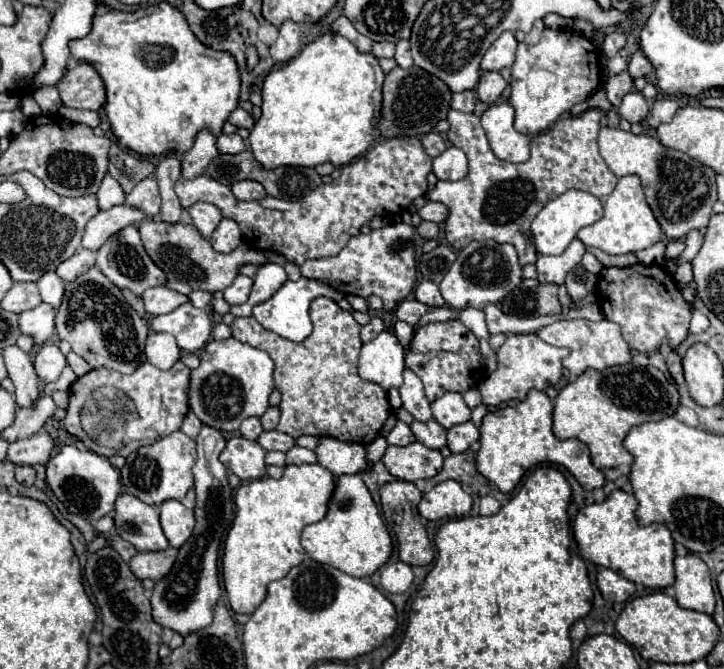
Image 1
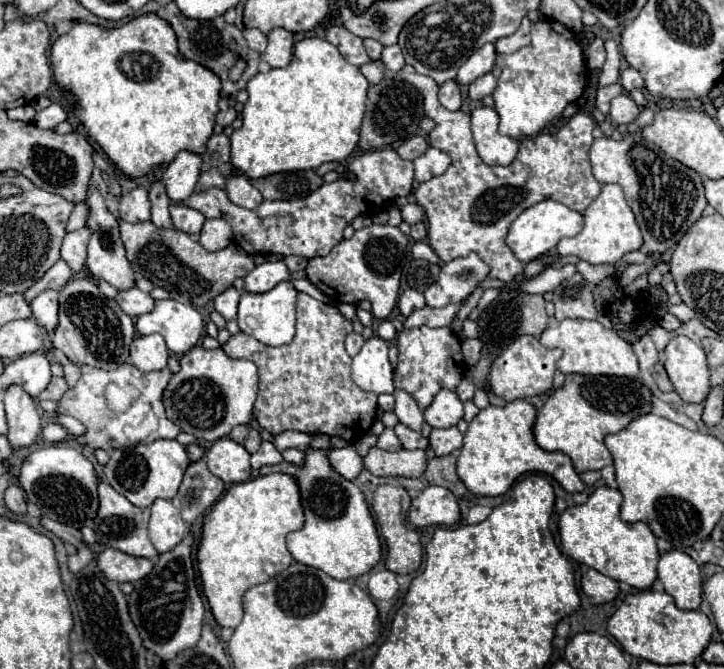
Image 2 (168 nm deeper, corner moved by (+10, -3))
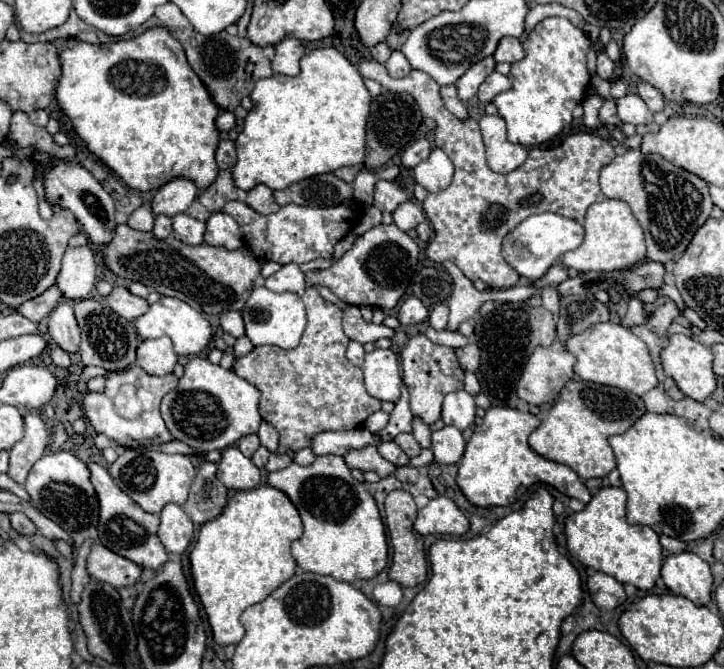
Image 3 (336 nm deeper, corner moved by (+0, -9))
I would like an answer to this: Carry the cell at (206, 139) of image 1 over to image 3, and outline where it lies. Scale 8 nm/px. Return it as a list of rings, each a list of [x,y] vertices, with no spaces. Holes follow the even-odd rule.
[[[176,177],[158,189],[158,193],[152,199],[152,211],[154,215],[172,217],[176,213],[186,211],[196,197],[198,187],[194,185],[194,181],[186,177]]]

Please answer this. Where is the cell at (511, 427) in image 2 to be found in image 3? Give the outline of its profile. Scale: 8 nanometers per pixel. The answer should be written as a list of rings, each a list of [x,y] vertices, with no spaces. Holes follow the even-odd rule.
[[[492,407],[486,411],[482,423],[474,429],[472,439],[466,443],[466,451],[458,469],[456,483],[462,493],[478,507],[510,505],[520,487],[530,487],[534,483],[548,483],[568,497],[576,497],[582,503],[592,499],[584,481],[568,467],[546,457],[540,457],[530,445],[530,433],[540,425],[540,419],[528,411],[518,411],[510,407]]]

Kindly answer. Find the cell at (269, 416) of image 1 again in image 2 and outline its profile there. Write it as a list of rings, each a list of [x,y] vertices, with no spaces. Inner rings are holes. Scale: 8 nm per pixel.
[[[250,429],[248,437],[246,437],[246,441],[244,441],[244,447],[246,447],[246,451],[248,451],[248,453],[256,453],[256,451],[258,451],[258,447],[260,447],[260,443],[262,443],[262,437],[260,437],[260,433],[258,433],[256,429]]]

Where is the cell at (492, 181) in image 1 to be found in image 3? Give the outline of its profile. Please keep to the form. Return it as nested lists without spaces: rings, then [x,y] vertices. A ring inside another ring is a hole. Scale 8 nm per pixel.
[[[360,59],[358,71],[366,79],[378,81],[392,93],[410,93],[422,115],[432,117],[436,121],[436,147],[444,149],[444,153],[452,159],[456,171],[450,187],[438,193],[428,193],[422,207],[434,227],[434,239],[430,241],[426,253],[432,261],[444,263],[452,261],[470,281],[484,281],[492,289],[514,287],[520,275],[504,261],[502,257],[502,239],[508,231],[520,225],[526,217],[552,211],[576,221],[582,221],[588,207],[604,199],[598,175],[600,169],[614,159],[614,147],[596,133],[584,131],[568,135],[562,145],[552,149],[534,147],[528,153],[524,165],[514,169],[512,173],[498,175],[486,165],[484,143],[480,135],[480,127],[474,119],[458,119],[452,115],[440,97],[440,85],[424,71],[412,71],[402,79],[394,79],[388,75],[382,63]]]

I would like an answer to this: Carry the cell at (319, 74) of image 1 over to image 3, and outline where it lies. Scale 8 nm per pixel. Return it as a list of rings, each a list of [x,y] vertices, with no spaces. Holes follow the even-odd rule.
[[[320,47],[302,57],[300,75],[286,79],[286,75],[272,75],[260,79],[252,91],[254,107],[250,109],[244,129],[236,139],[238,163],[234,167],[236,187],[250,191],[258,183],[270,189],[286,189],[290,183],[332,173],[338,167],[358,165],[366,153],[366,123],[370,113],[370,93],[358,69],[334,47]]]

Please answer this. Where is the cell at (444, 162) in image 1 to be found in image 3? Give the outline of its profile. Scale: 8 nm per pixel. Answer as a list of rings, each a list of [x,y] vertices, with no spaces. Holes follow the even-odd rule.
[[[432,149],[430,157],[412,169],[416,183],[424,185],[428,191],[442,191],[450,185],[454,175],[454,165],[442,149]]]

